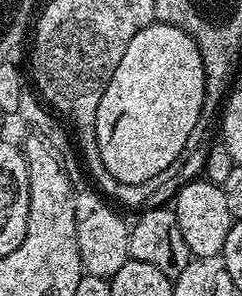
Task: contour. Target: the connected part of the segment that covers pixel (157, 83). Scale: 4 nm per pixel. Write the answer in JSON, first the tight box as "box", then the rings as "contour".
{"box":[96,22,206,184],"contour":[[[155,22],[149,24],[146,28],[141,28],[136,34],[136,38],[132,38],[132,42],[128,42],[128,50],[124,50],[124,58],[120,58],[120,66],[116,66],[116,70],[104,90],[104,98],[100,98],[100,110],[96,110],[98,149],[100,150],[100,158],[104,162],[108,174],[112,174],[112,178],[116,178],[122,184],[146,184],[152,178],[169,172],[172,162],[176,162],[176,158],[179,157],[180,150],[184,150],[191,143],[192,130],[196,130],[205,101],[206,71],[204,70],[202,54],[193,37],[184,29],[178,28],[174,24]]]}

